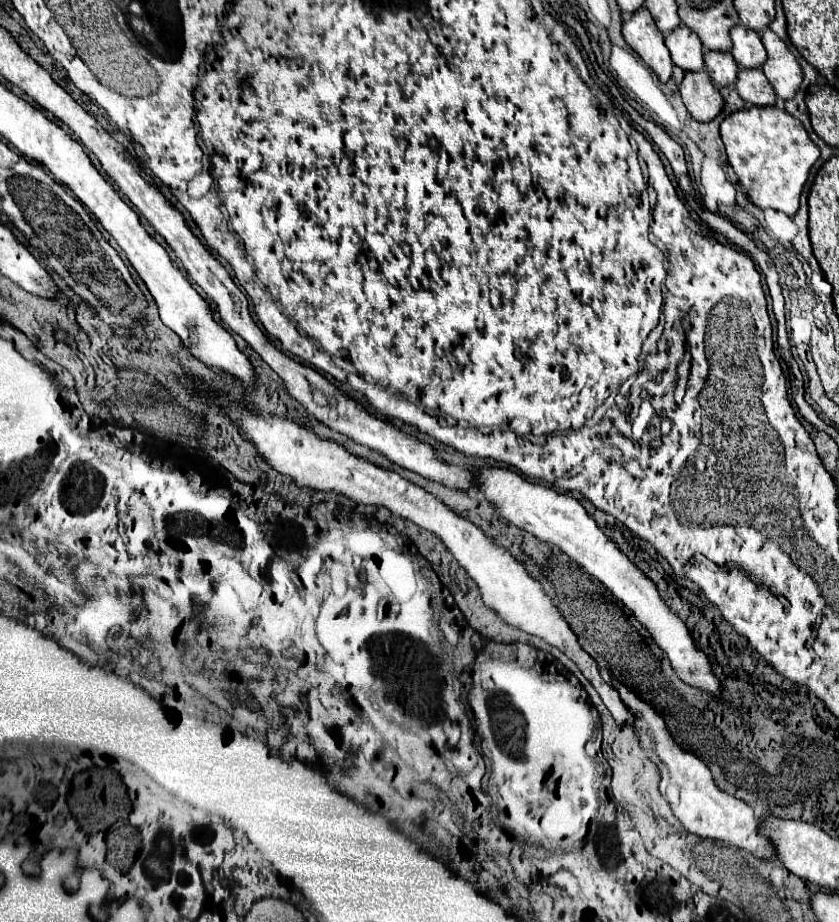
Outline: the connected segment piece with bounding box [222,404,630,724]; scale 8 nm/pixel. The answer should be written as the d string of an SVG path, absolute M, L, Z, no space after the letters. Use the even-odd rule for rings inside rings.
M222 404L222 406L224 406L224 410L228 410L228 416L238 424L242 436L256 446L258 454L274 470L290 476L298 486L306 486L312 490L324 490L324 492L336 492L336 494L342 494L346 498L354 500L356 504L384 506L392 514L396 514L404 520L410 520L424 530L434 532L446 544L446 548L454 554L454 558L460 562L460 566L470 574L470 578L478 584L486 606L496 610L500 614L500 618L504 622L508 622L510 626L516 626L516 628L524 630L526 634L538 636L538 638L546 640L548 644L560 648L580 668L580 672L592 682L592 686L596 688L596 692L600 694L600 698L604 700L604 704L612 712L614 720L618 724L630 722L628 708L620 700L618 692L610 686L610 682L606 682L600 676L596 660L588 652L582 650L576 634L570 630L570 626L560 616L556 606L552 606L550 598L542 592L542 586L526 574L526 570L520 566L520 562L516 562L510 556L510 552L506 552L502 546L494 544L478 526L456 516L446 504L442 504L438 498L428 494L424 488L414 486L412 482L408 482L400 474L378 468L370 462L350 454L338 442L320 440L314 432L300 428L292 420L282 420L276 416L268 418L268 416L256 414L256 412L250 414L244 408L226 406L226 404Z

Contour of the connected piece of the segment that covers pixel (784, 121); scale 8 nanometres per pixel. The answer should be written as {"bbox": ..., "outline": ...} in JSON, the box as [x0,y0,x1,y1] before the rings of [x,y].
{"bbox":[720,106,820,216],"outline":[[[746,106],[722,120],[720,138],[728,164],[734,168],[738,182],[746,188],[750,202],[762,210],[772,208],[794,216],[808,172],[820,156],[820,150],[806,134],[802,122],[776,106]]]}

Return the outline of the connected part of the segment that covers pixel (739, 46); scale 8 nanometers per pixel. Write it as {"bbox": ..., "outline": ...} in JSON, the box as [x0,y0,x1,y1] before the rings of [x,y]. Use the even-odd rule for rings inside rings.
{"bbox":[730,24,766,68],"outline":[[[736,24],[730,30],[730,38],[734,42],[732,56],[740,68],[758,68],[766,60],[766,50],[760,42],[758,32],[746,30],[742,24]]]}

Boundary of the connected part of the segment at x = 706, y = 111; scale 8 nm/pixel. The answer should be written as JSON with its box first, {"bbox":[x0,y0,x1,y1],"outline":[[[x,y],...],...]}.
{"bbox":[680,70,724,122],"outline":[[[706,70],[686,72],[680,84],[680,96],[690,116],[698,122],[710,122],[712,118],[716,118],[724,104],[720,92],[714,88]]]}

